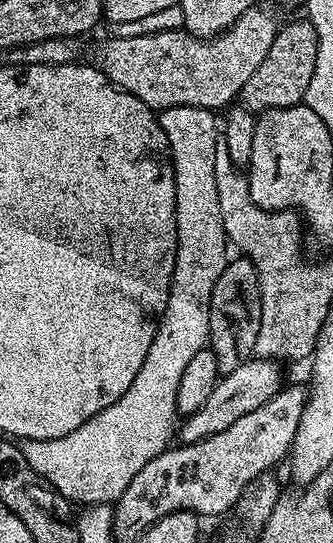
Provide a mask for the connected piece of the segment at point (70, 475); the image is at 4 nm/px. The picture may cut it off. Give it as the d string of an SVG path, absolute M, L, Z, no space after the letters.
M170 129L166 140L170 146L170 162L174 165L178 248L168 301L156 320L158 328L152 345L148 345L144 365L140 365L140 373L136 373L132 385L124 389L117 401L84 421L80 429L72 429L72 433L55 439L27 439L20 447L28 465L74 505L117 503L132 477L136 477L152 457L171 446L179 418L176 389L180 376L196 353L207 350L210 341L212 285L216 285L216 277L224 273L228 262L224 217L216 194L216 149L220 135L217 130Z

